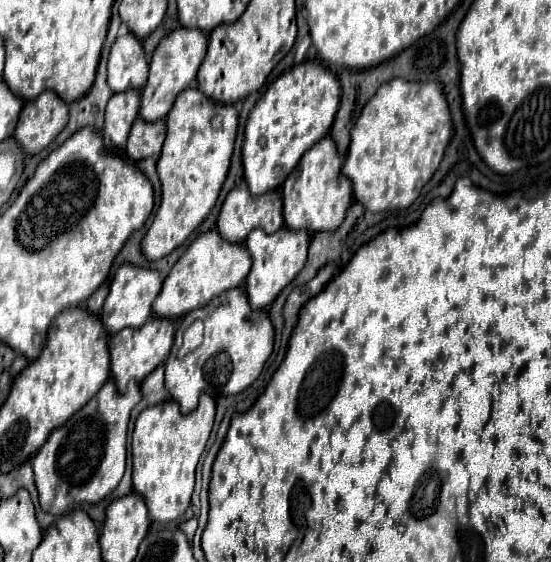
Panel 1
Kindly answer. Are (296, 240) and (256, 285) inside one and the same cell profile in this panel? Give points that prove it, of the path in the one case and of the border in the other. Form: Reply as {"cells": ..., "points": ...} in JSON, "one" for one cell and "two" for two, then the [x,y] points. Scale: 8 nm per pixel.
{"cells":"one","points":[[276,265],[259,287]]}

